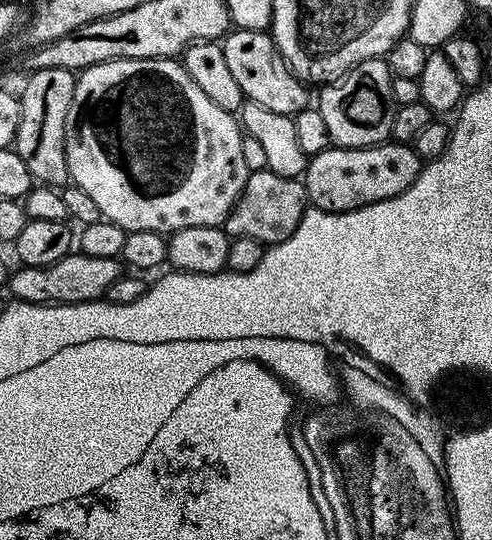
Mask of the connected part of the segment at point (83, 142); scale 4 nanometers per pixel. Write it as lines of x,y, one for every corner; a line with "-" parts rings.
116,58
110,62
100,62
88,66
76,75
75,96
69,109
69,123
65,129
65,155
69,165
69,176
72,185
83,188
95,204
99,204
102,219
119,224
127,232
130,230
146,230
159,232
166,236
175,230
192,226
221,226
231,208
237,203
238,196
249,179
250,170
243,158
242,127
234,115
228,114
195,80
185,71
184,65
177,58

